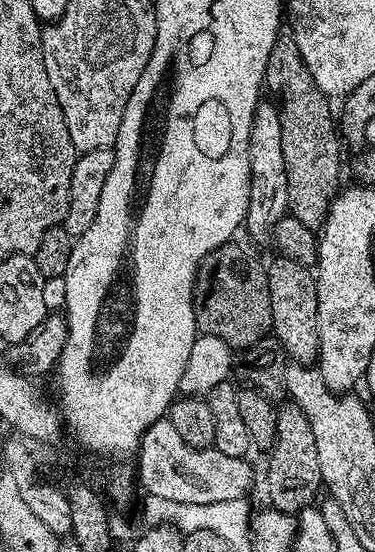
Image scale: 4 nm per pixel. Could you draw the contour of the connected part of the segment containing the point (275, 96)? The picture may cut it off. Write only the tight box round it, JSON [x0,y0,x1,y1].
[264,27,343,230]

